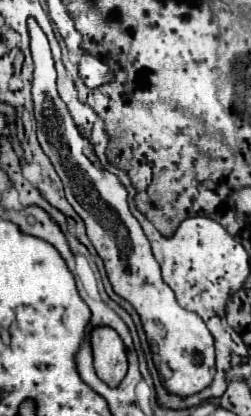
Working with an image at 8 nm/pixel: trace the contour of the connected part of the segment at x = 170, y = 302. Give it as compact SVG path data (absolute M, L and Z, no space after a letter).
M28 18L28 32L30 32L30 48L32 48L32 58L34 58L34 80L32 80L32 100L34 100L34 114L36 114L36 122L38 122L38 142L42 146L42 150L46 152L46 156L50 158L50 162L54 164L58 176L62 178L64 190L66 190L66 200L72 204L72 208L80 214L80 218L86 224L88 230L88 238L94 244L98 256L104 260L104 268L108 272L108 280L114 288L114 292L122 298L126 298L136 312L142 318L148 342L150 342L150 350L154 354L154 364L162 364L166 362L170 366L170 370L174 372L172 378L168 378L164 382L166 390L178 396L190 396L196 394L200 390L204 390L212 378L214 378L214 340L212 334L208 332L206 324L202 322L202 318L194 312L184 310L176 298L174 292L164 284L162 276L160 276L160 266L152 254L150 242L140 226L140 222L132 216L130 206L128 206L128 190L124 188L124 184L120 182L120 178L108 170L104 170L100 166L100 162L90 154L88 156L88 144L82 138L78 126L74 124L68 106L62 102L58 88L56 88L56 68L54 68L54 60L52 60L52 50L48 44L46 34L42 32L42 28L38 26L38 22L34 18Z

